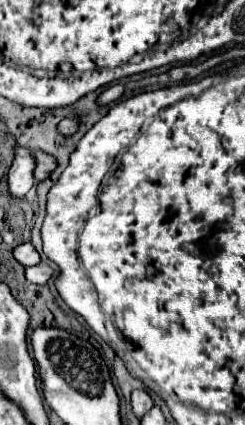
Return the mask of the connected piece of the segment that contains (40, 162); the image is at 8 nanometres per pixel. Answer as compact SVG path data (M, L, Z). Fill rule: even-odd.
M35 151L35 161L37 161L37 167L35 167L37 181L45 181L53 173L53 169L57 167L57 159L49 153L43 153L43 151Z

